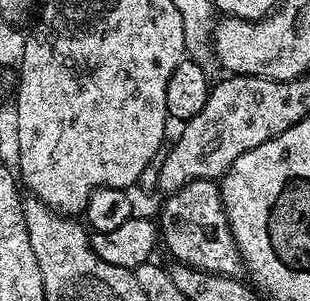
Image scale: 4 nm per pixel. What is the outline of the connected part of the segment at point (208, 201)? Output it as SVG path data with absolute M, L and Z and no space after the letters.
M214 179L195 180L174 194L168 195L161 206L159 234L178 263L194 266L207 274L222 274L224 278L240 279L243 274L241 253L225 215L220 185Z

